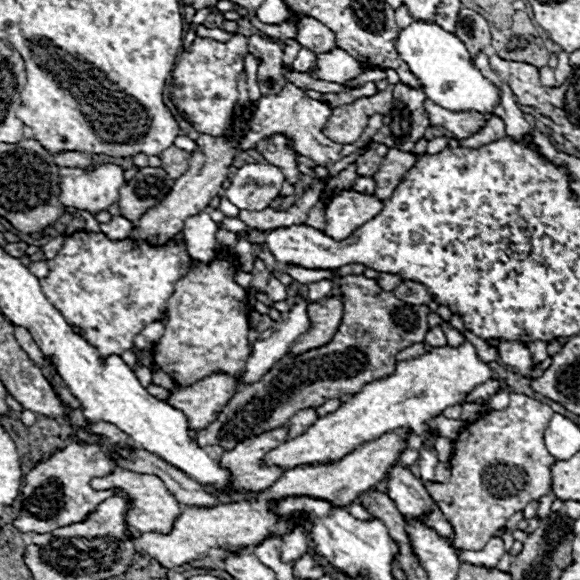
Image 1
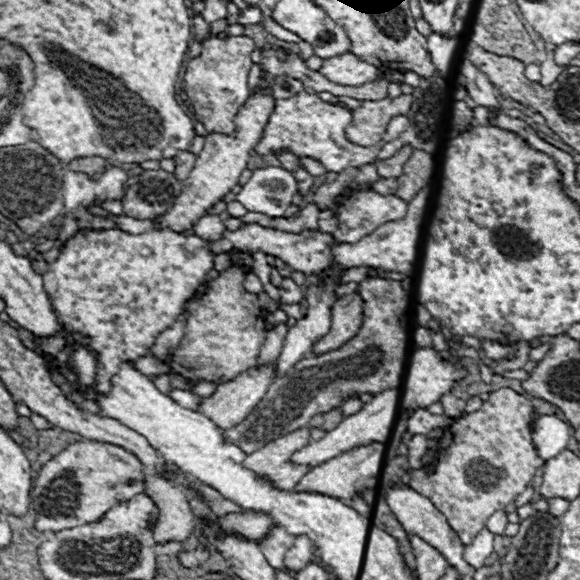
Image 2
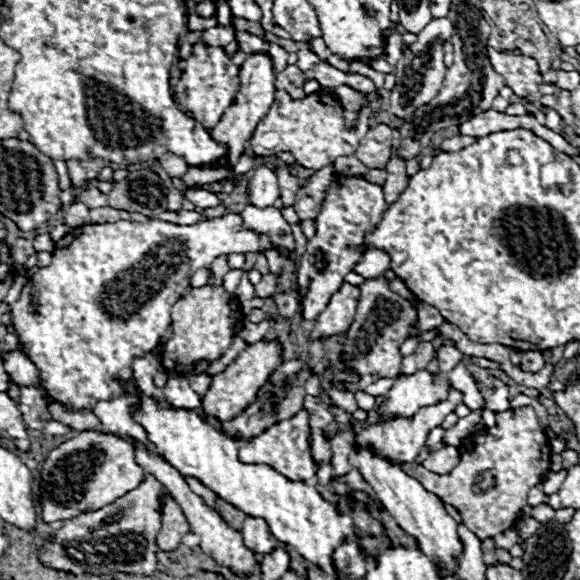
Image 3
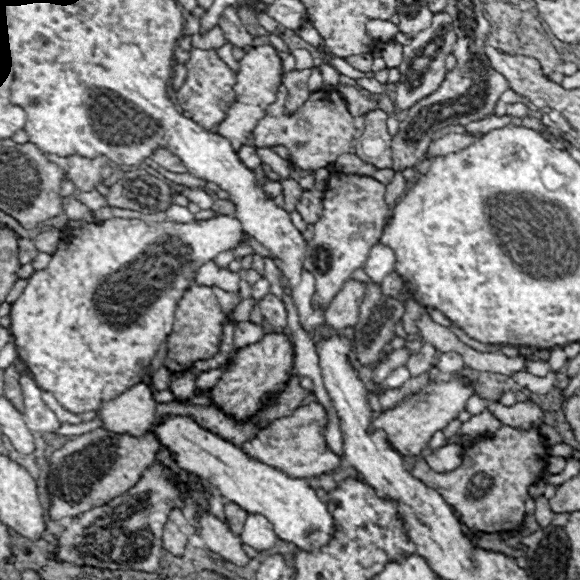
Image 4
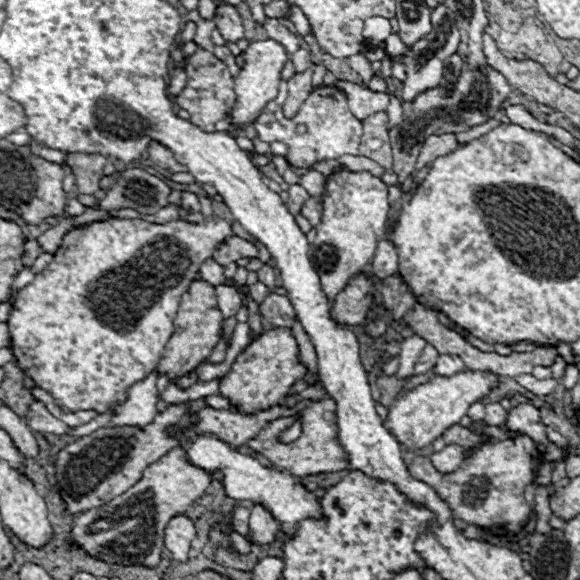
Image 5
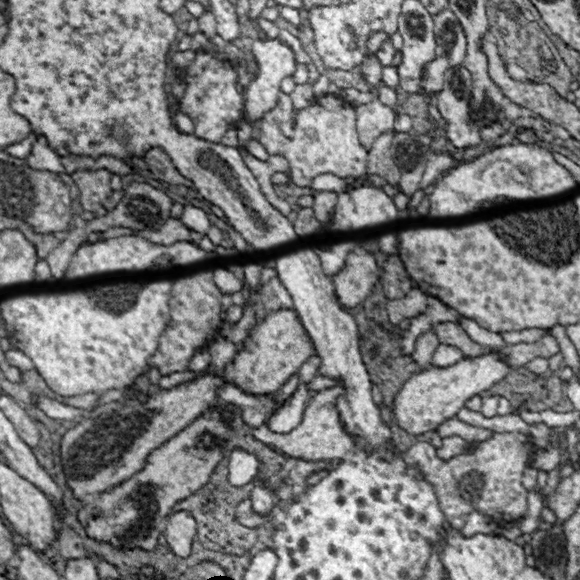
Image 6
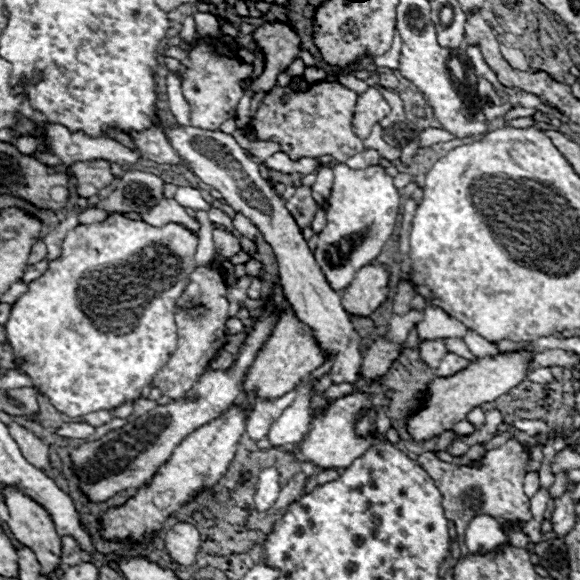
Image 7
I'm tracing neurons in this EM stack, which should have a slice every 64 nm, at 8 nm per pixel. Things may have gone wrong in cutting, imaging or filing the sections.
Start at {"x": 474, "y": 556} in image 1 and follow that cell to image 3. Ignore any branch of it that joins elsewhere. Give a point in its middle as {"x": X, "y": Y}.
{"x": 507, "y": 540}

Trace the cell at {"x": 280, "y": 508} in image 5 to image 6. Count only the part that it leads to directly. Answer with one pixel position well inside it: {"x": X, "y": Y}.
{"x": 244, "y": 468}

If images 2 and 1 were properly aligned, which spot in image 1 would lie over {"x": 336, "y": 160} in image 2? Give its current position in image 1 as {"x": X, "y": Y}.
{"x": 321, "y": 156}

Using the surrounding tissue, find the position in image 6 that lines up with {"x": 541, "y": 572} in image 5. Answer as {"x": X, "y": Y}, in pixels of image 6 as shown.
{"x": 539, "y": 565}

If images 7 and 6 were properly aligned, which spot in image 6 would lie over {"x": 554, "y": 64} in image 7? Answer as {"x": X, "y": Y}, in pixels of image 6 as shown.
{"x": 559, "y": 81}

